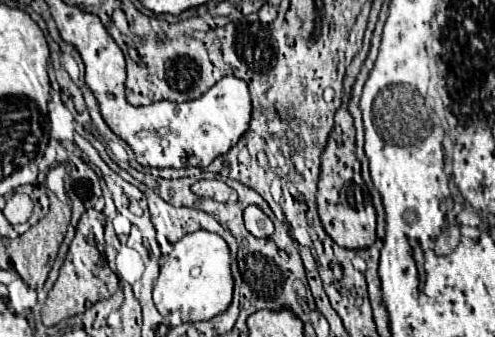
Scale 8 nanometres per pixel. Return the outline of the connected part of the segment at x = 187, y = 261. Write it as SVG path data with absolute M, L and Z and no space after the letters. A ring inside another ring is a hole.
M195 231L185 235L173 245L173 253L167 257L167 261L160 267L159 277L153 287L153 301L162 316L167 316L171 311L179 311L181 321L207 321L217 315L221 315L233 297L234 280L231 272L231 259L235 259L229 253L227 243L217 235L209 231Z

